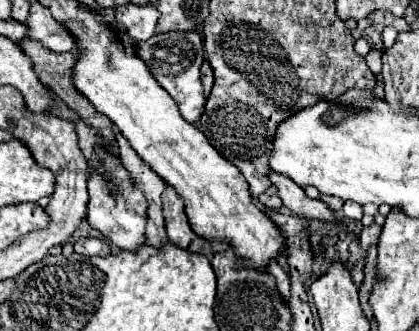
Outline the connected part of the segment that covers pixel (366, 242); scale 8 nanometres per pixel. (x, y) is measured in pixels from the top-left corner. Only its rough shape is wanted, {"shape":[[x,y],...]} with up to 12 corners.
{"shape":[[372,223],[360,233],[362,249],[376,245],[382,227]]}

